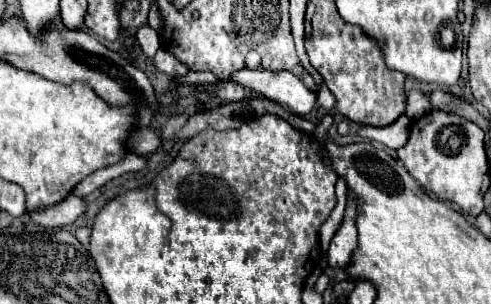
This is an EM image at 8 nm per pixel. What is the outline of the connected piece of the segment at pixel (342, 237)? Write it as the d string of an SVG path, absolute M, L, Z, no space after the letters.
M347 190L347 208L345 208L345 218L339 230L335 232L331 246L329 246L329 266L341 268L351 264L353 252L357 250L357 226L355 225L357 215L357 205L353 197L353 192Z

